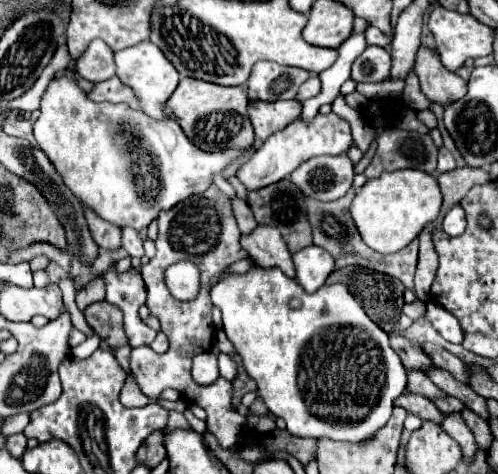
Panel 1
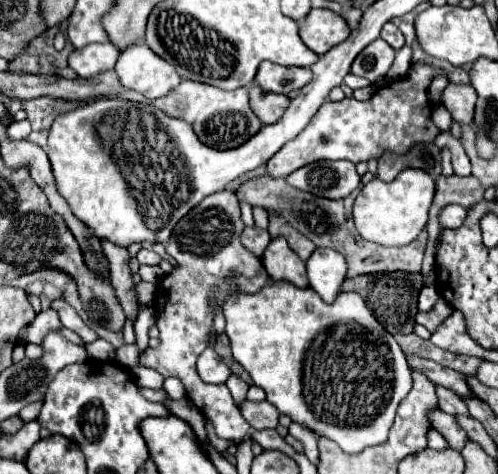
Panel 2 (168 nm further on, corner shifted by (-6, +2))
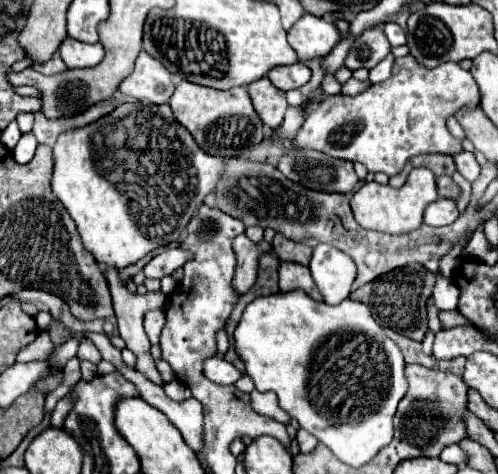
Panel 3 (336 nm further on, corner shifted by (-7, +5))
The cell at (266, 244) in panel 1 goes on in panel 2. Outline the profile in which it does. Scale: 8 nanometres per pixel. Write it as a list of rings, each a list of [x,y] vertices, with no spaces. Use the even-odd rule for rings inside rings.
[[[282,237],[270,241],[270,245],[264,251],[262,265],[268,271],[272,281],[286,279],[296,287],[308,287],[306,263],[300,261],[300,257],[288,247],[288,243]]]

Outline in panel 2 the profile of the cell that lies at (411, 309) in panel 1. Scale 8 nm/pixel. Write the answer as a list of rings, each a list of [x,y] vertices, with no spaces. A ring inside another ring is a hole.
[[[440,299],[430,313],[418,313],[418,315],[416,315],[416,323],[424,325],[430,333],[434,333],[434,331],[438,329],[438,325],[440,325],[446,317],[450,317],[452,311],[454,311],[454,309],[452,309],[444,299]]]

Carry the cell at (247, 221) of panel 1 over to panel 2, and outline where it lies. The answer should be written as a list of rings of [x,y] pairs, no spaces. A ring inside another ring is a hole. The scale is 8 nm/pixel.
[[[246,227],[242,231],[240,241],[250,253],[254,253],[258,259],[262,259],[262,253],[264,253],[266,245],[270,243],[270,235],[268,235],[268,231],[258,229],[258,227]]]

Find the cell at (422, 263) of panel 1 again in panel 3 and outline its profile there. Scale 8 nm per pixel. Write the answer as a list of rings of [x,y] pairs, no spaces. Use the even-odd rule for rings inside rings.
[[[439,176],[439,178],[437,178],[437,192],[439,192],[441,198],[457,200],[459,194],[461,194],[461,188],[453,182],[451,176]]]

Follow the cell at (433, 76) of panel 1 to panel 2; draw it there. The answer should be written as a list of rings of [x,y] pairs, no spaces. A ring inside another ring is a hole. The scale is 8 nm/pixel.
[[[448,83],[442,93],[444,107],[452,113],[454,121],[460,125],[470,125],[474,119],[474,105],[476,105],[476,91],[472,85],[456,85]]]

